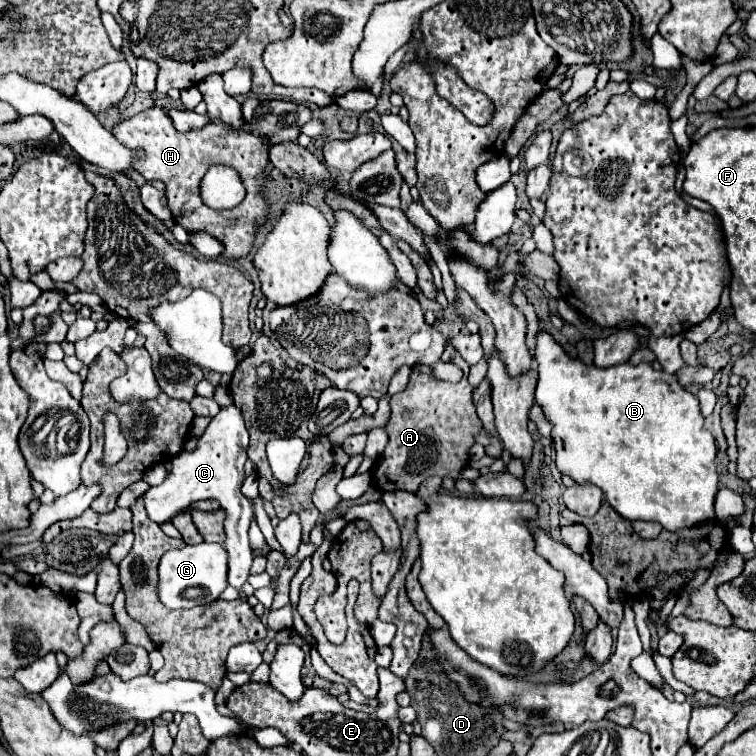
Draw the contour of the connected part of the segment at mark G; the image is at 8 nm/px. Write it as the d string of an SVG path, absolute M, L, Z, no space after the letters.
M199 543L199 545L185 545L183 549L167 551L159 563L159 599L165 603L167 609L189 609L195 605L207 605L219 599L219 595L227 587L227 551L219 543Z

